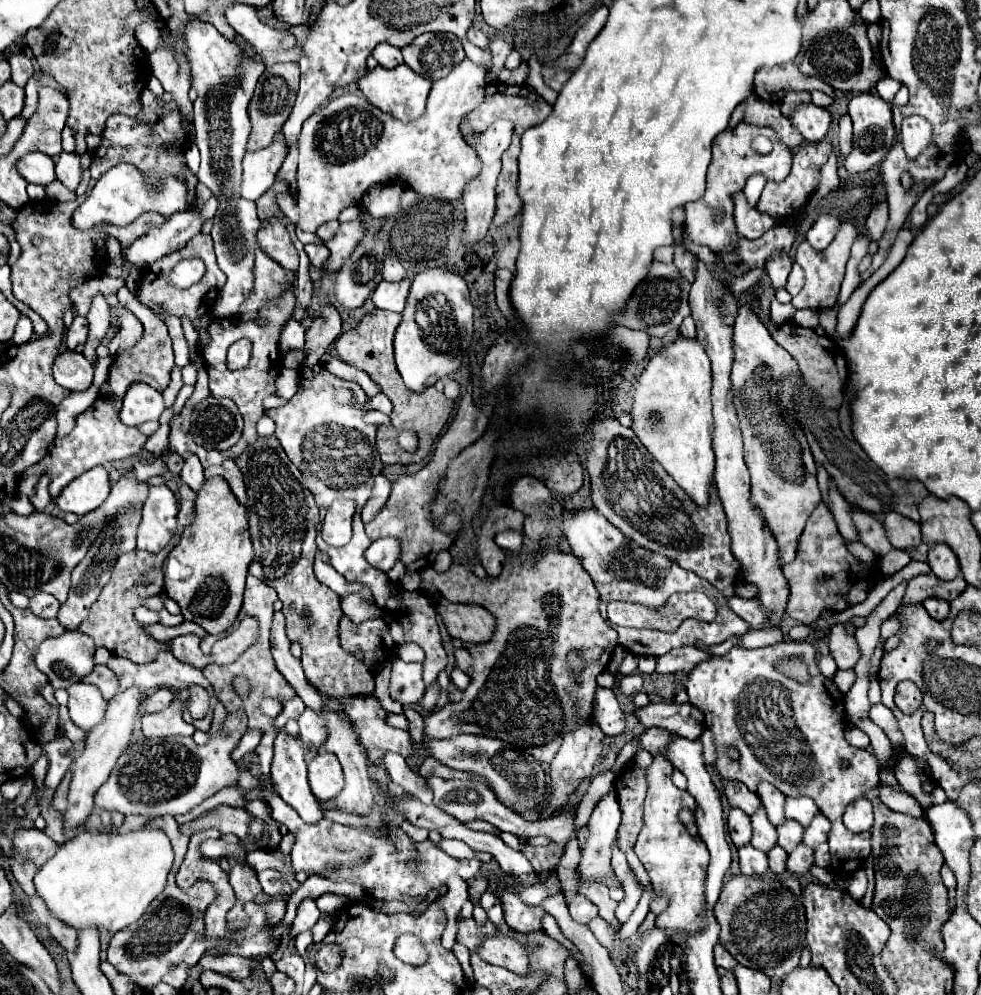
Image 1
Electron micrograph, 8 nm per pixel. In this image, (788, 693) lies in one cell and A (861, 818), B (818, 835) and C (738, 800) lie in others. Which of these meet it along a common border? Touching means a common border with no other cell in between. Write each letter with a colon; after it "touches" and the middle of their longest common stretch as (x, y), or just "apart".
A: touches (844, 813)
B: touches (830, 824)
C: touches (742, 784)

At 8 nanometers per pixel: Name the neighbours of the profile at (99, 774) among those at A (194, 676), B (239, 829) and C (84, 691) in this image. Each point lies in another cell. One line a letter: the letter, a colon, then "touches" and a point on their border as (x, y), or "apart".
A: touches (131, 686)
B: apart
C: touches (103, 719)

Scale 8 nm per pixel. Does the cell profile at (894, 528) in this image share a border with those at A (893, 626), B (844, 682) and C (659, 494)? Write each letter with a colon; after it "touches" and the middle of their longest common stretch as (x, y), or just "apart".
A: apart
B: apart
C: apart

